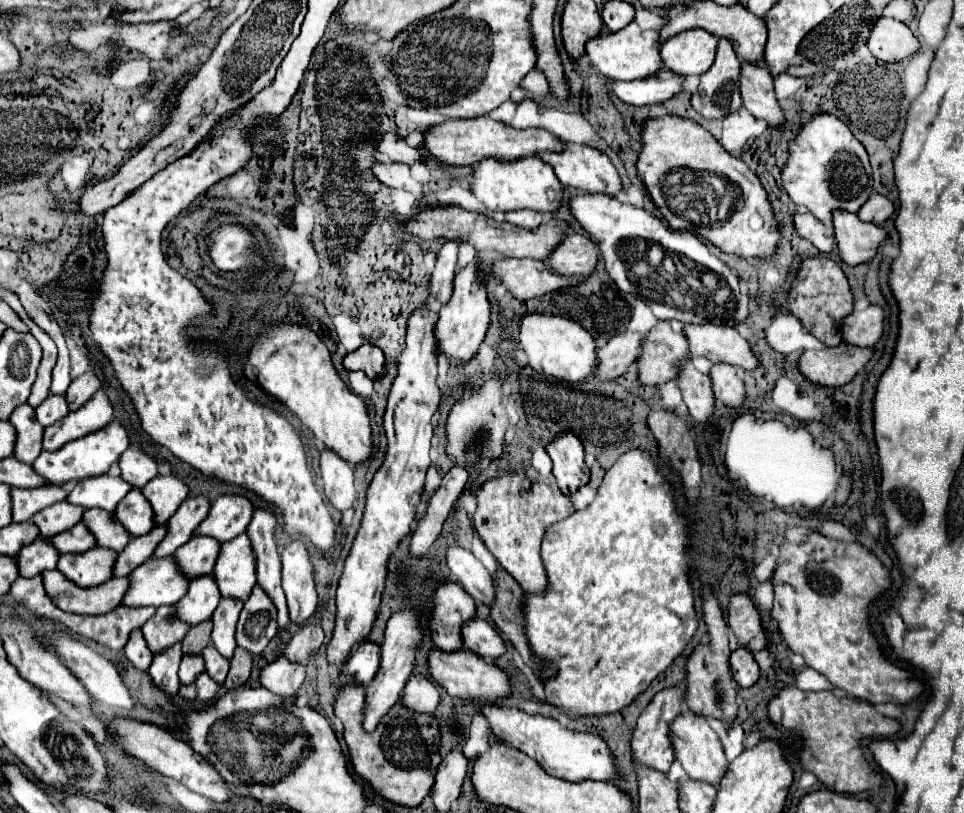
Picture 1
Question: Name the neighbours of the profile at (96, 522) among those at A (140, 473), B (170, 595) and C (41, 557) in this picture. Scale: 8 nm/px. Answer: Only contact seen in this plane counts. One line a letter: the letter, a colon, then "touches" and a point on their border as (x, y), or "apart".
A: apart
B: apart
C: apart

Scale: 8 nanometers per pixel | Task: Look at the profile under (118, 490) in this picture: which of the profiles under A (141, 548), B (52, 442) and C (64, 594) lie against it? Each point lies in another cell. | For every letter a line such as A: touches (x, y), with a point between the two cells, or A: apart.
A: apart
B: apart
C: apart

